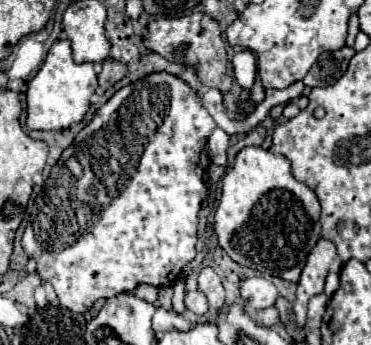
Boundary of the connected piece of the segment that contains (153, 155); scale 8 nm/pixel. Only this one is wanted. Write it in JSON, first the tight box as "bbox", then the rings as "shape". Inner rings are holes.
{"bbox":[22,72,216,312],"shape":[[[152,72],[152,74],[144,76],[142,80],[132,82],[130,86],[118,90],[102,108],[98,108],[94,118],[76,134],[74,142],[62,152],[60,160],[50,170],[50,176],[48,176],[40,196],[36,196],[36,204],[40,208],[40,214],[44,216],[44,222],[30,222],[22,236],[22,248],[28,252],[30,258],[36,260],[42,282],[50,282],[54,286],[58,300],[64,308],[68,308],[72,312],[88,312],[96,300],[110,298],[110,296],[116,296],[122,292],[134,292],[140,284],[150,284],[150,286],[160,288],[160,286],[172,286],[176,282],[182,268],[196,256],[198,212],[200,212],[202,198],[206,196],[204,172],[210,164],[208,154],[206,154],[206,140],[214,128],[216,128],[216,124],[210,118],[210,114],[202,108],[200,96],[186,82],[178,80],[176,76],[172,76],[168,72]],[[106,124],[118,124],[118,128],[114,128],[114,132],[110,132]],[[68,176],[94,176],[94,182],[82,194],[78,190],[68,194]]]}

